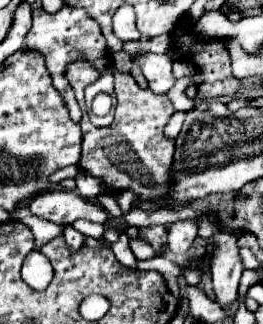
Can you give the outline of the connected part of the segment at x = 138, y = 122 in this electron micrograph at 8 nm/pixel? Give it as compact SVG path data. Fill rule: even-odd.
M75 60L67 66L67 80L75 90L77 102L83 108L81 130L83 130L83 152L79 166L87 170L91 176L99 178L105 186L115 190L131 190L139 200L163 200L167 196L167 180L171 180L171 160L175 154L175 140L163 134L163 128L171 115L175 112L169 98L163 94L155 94L149 88L143 90L131 74L123 74L115 70L115 92L117 94L117 108L115 120L107 128L95 128L89 122L83 104L83 90L87 80L97 80L99 72L85 60ZM103 130L103 134L101 134ZM155 158L155 162L153 162Z

